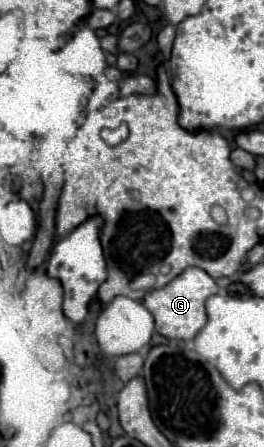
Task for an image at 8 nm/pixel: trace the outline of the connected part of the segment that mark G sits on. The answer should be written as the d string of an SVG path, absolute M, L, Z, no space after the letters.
M188 267L162 289L148 291L144 297L144 305L154 315L156 331L160 335L168 339L194 339L196 333L202 329L202 325L206 325L204 301L216 293L218 293L218 285L204 269Z

